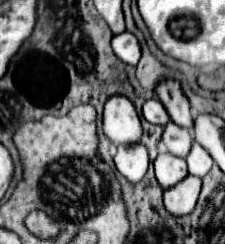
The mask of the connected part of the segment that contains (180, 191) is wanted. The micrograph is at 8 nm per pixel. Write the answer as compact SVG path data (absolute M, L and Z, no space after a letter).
M187 175L185 179L181 179L177 185L169 187L163 193L167 211L171 211L171 215L179 217L179 215L189 215L197 203L201 191L201 179L195 175Z

